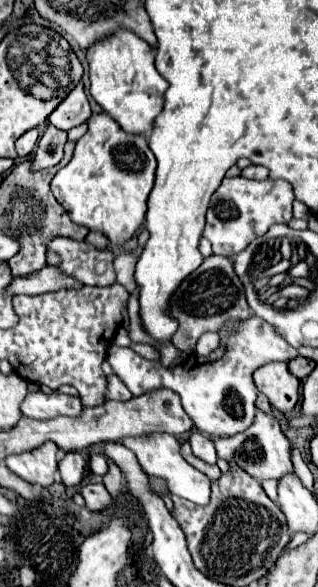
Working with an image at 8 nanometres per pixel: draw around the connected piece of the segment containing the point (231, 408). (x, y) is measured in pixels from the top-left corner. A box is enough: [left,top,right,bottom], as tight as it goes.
[106,316,298,436]

